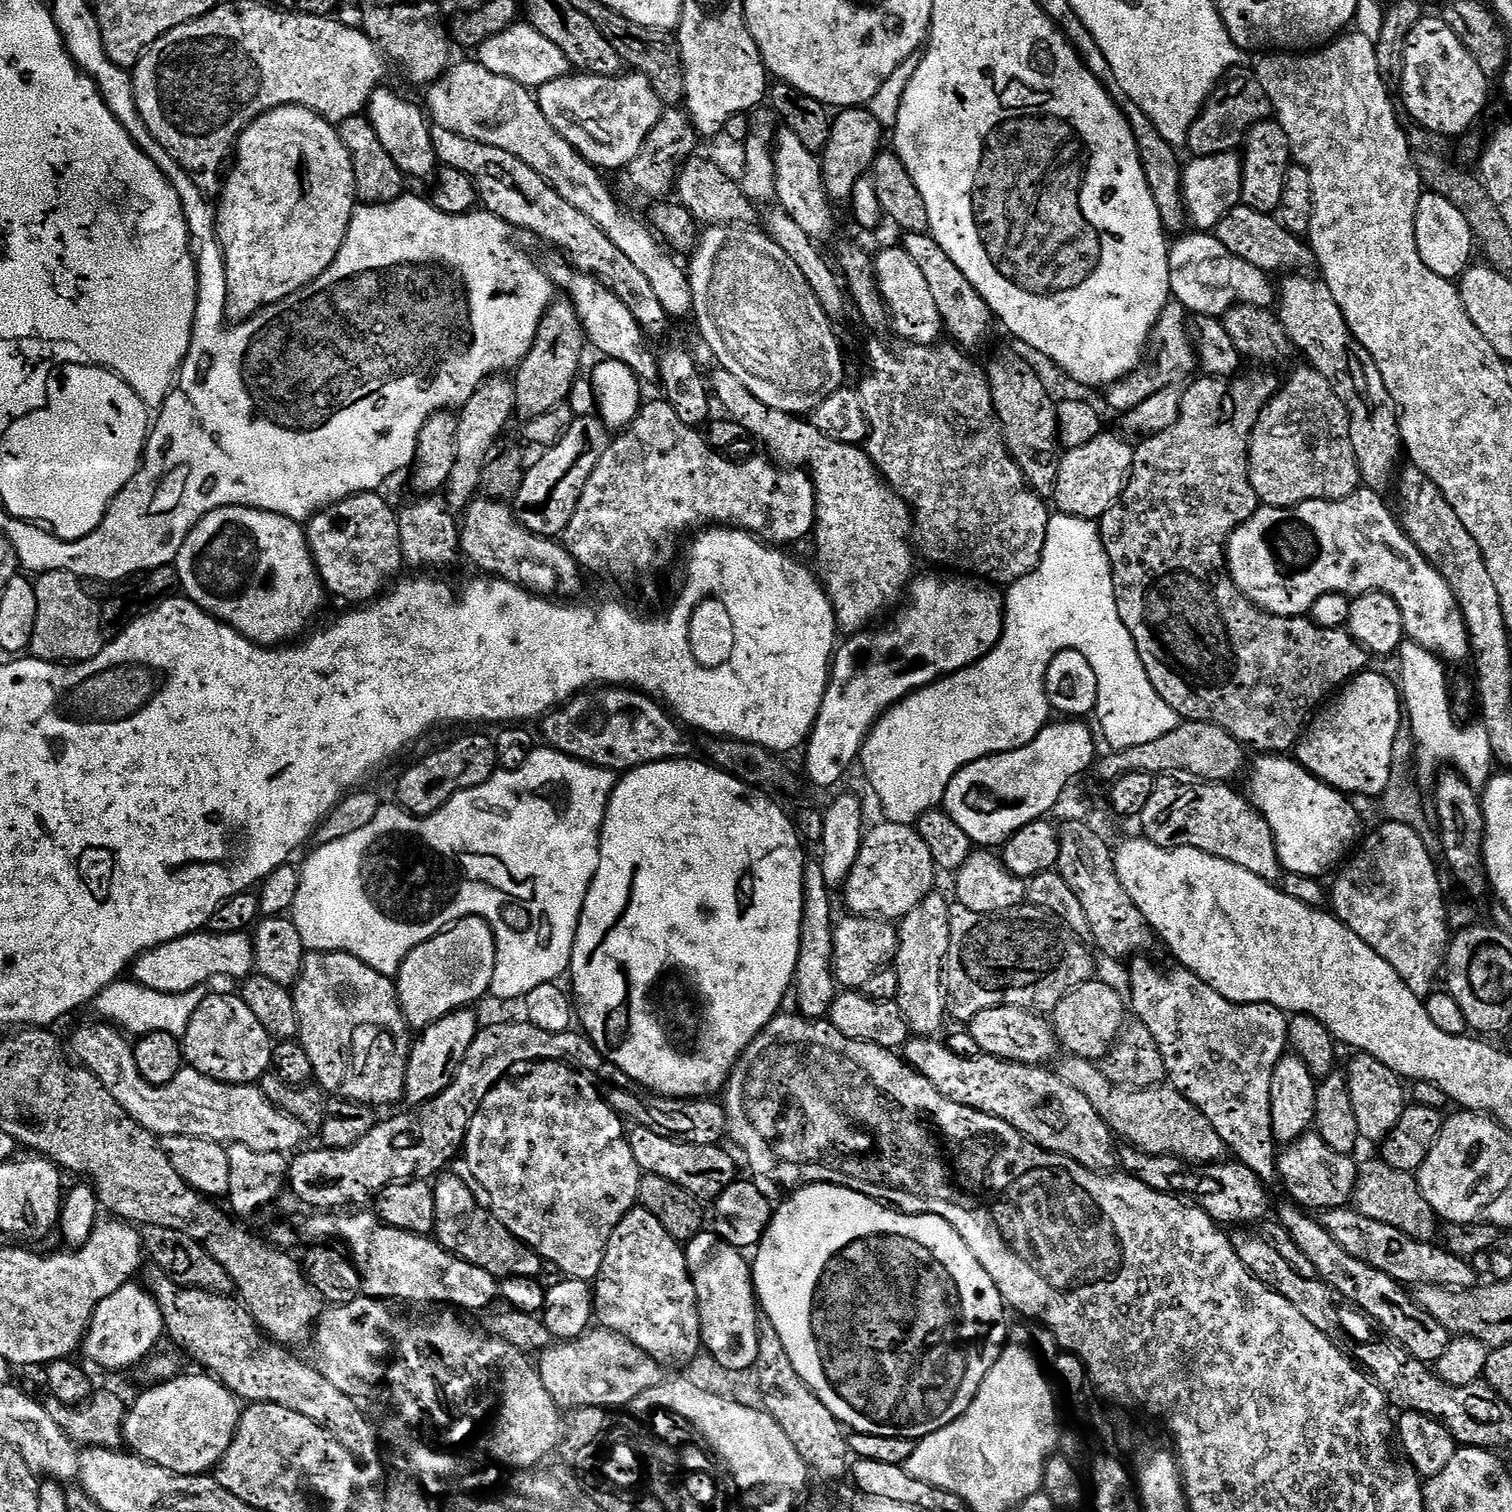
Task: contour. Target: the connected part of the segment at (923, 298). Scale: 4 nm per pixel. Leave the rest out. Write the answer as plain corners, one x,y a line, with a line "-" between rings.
903,246
884,248
880,253
875,253
874,267
876,270
876,288
884,300
884,307
890,317
890,326
901,336
901,341
910,344
934,344
942,336
942,314
938,314
938,306
934,303
933,296
922,275
922,270
906,254

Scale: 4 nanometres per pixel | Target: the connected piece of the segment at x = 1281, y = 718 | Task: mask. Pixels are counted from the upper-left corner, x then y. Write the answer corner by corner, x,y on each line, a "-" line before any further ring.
1240,374
1229,380
1193,379
1184,388
1182,406
1178,410
1178,419
1174,421
1174,426
1170,426
1170,430
1162,430
1158,434
1141,439
1140,445
1138,443
1135,445
1128,485
1124,487
1123,494
1117,498
1116,504
1110,506
1110,510
1106,510
1106,514
1100,517
1098,527
1102,546
1110,558
1118,614
1126,630
1130,630
1130,638
1134,638
1136,649
1142,658
1142,666
1146,666
1146,674
1154,690
1158,690
1158,694
1166,702
1166,706
1173,708
1184,720
1201,720
1207,724
1222,726
1222,730
1230,733
1235,740
1240,741
1241,745
1249,749
1257,748
1255,750
1257,753
1288,754
1295,749
1296,742
1305,731
1310,717
1325,703
1326,697
1343,688
1353,676
1359,676
1365,671
1369,667
1370,656
1366,649
1353,638
1352,633
1344,628
1323,628
1315,624
1311,618
1303,616
1272,616
1261,610
1257,604
1251,604
1238,590
1238,586
1234,586
1232,575
1228,572
1226,555
1228,535
1238,526
1242,526
1242,522
1246,522
1254,515
1257,508
1261,507
1260,499
1256,497
1256,491
1250,482
1248,443
1261,410
1280,391
1281,386
1281,381
1275,380
1272,376
1244,375

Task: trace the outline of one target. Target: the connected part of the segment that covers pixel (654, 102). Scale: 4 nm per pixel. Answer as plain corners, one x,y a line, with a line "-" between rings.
629,71
627,74
618,76
593,76
591,74
566,75
554,82
546,82
541,88
535,89
534,95
538,106
542,110
542,114
546,114
546,122
550,122
550,126
554,126
554,130
558,130
558,134
562,134
562,138
566,138
566,142
570,142
570,146
574,146
574,150
578,150
578,154
582,154
584,160
589,160
595,168
601,170
607,170
607,168
623,169
635,156
639,156
644,150
644,143
650,134
650,130
654,130
654,126
660,121
662,111
658,94
654,94
654,86
650,86
647,78
634,71

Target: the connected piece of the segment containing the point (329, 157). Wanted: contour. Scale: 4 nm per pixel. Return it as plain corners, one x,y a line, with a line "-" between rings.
283,104
281,108
271,108
269,112
263,112
257,120
252,121
251,126
240,135
239,140
234,145
234,163
223,181
222,191
218,196
216,233
220,236
220,245
224,251
224,265
226,266
225,317
232,322
250,320
261,308
284,300
290,294
294,294
300,288
305,288
307,284
317,280
332,265
334,258
338,258
338,250
342,250
342,242
346,238
352,214
357,207
354,166
351,164
350,154
337,129
327,120
322,119
311,108
302,108
298,104

